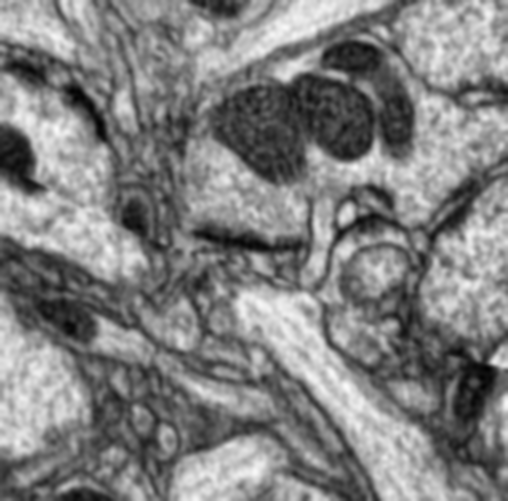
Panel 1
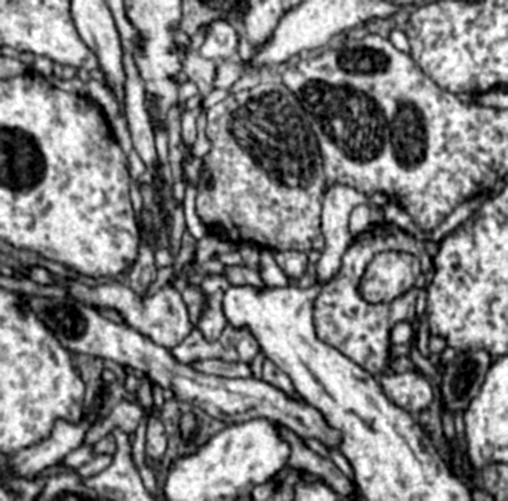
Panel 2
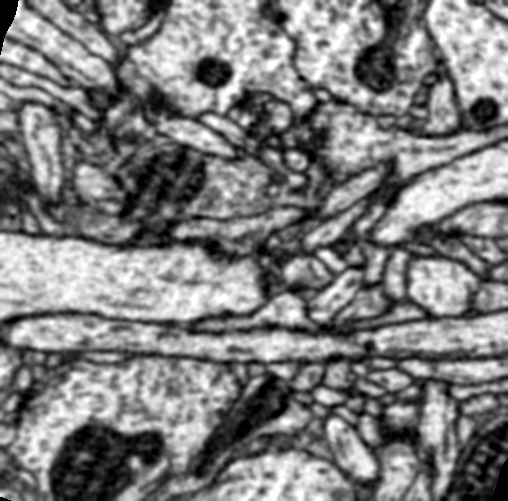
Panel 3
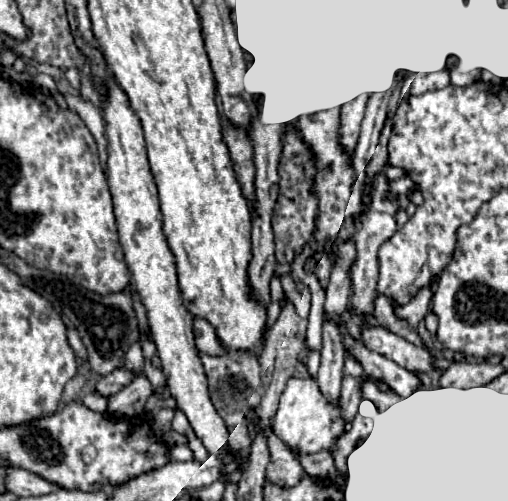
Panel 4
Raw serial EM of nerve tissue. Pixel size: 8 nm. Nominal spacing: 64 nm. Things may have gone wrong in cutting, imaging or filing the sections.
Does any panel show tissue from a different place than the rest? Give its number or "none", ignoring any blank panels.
none

